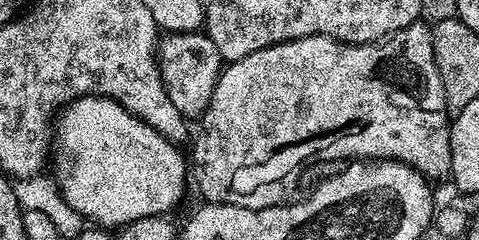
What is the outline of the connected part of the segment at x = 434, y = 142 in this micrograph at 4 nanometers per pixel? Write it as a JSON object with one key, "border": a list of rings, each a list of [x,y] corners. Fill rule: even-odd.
{"border":[[[416,20],[413,25],[406,27],[402,31],[396,33],[393,37],[385,37],[383,41],[377,41],[375,45],[346,45],[342,41],[336,41],[333,37],[323,37],[322,35],[310,35],[309,37],[299,37],[293,41],[283,41],[280,45],[271,45],[266,47],[262,51],[254,51],[254,55],[246,55],[242,59],[237,61],[227,62],[223,66],[218,83],[214,87],[214,95],[210,99],[208,104],[208,109],[203,115],[202,124],[204,124],[204,130],[196,137],[196,146],[192,149],[192,157],[190,153],[190,165],[194,170],[194,181],[200,184],[200,193],[204,196],[203,200],[205,202],[214,205],[238,205],[241,204],[242,198],[240,197],[243,193],[252,193],[255,189],[260,189],[263,185],[268,185],[274,181],[280,181],[283,179],[285,173],[291,171],[295,165],[300,165],[304,160],[308,161],[312,156],[316,157],[319,153],[328,153],[331,149],[336,149],[341,145],[346,151],[352,151],[356,146],[360,145],[360,141],[354,138],[358,133],[368,133],[368,159],[387,159],[389,161],[405,161],[407,165],[412,165],[417,169],[419,173],[424,174],[425,177],[429,179],[435,179],[435,177],[447,178],[452,172],[450,167],[450,114],[448,111],[448,104],[446,103],[446,91],[444,90],[444,84],[442,83],[442,75],[438,71],[438,67],[434,63],[434,58],[432,55],[432,48],[434,47],[435,39],[432,38],[432,25],[426,23],[423,25],[423,20]]]}

